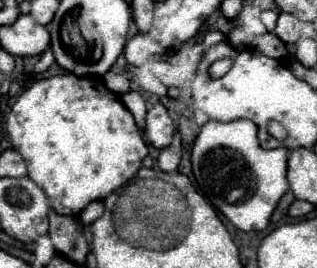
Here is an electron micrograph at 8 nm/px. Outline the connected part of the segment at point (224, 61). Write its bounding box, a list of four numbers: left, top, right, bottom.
[210,58,232,78]

